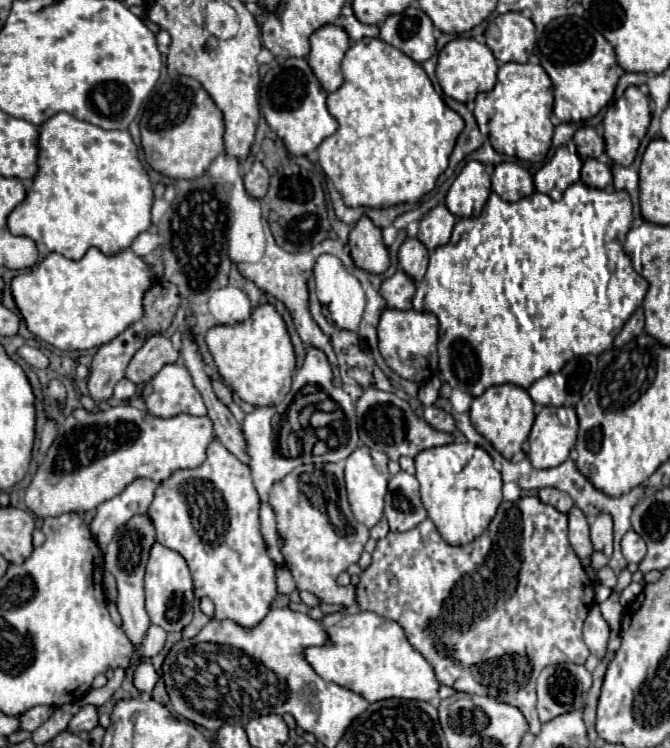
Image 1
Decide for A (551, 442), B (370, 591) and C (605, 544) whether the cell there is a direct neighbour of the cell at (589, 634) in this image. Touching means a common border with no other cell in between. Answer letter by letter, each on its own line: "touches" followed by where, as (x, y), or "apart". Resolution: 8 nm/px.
A: apart
B: touches (582, 628)
C: apart

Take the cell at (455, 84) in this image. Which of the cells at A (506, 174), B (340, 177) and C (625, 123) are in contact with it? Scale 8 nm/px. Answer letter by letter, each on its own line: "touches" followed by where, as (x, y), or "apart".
A: apart
B: touches (439, 91)
C: apart

